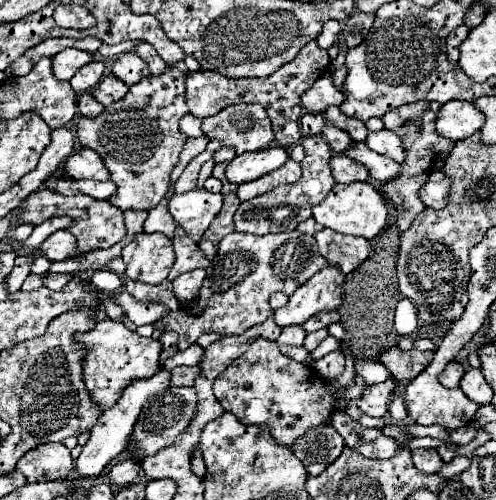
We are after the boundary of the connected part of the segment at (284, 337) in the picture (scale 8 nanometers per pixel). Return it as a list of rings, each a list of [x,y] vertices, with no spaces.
[[[291,325],[291,327],[285,327],[277,339],[279,345],[293,345],[293,347],[301,347],[303,345],[303,339],[305,339],[305,329],[299,327],[299,325]]]

